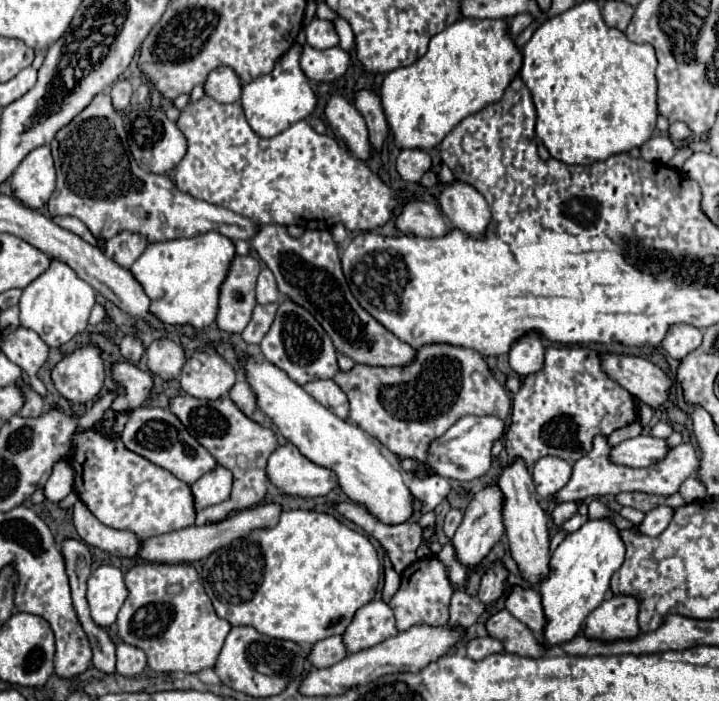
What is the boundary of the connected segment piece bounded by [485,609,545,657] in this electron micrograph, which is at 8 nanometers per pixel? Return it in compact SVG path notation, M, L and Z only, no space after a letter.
M505 609L493 613L485 621L485 629L491 637L495 637L503 643L505 653L513 653L513 655L521 655L521 657L545 655L545 649L539 645L539 639L533 635L533 631L529 627L525 627L521 621L517 621Z

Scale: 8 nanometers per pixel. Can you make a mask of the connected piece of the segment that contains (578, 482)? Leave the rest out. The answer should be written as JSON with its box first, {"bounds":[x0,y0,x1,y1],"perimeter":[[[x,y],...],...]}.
{"bounds":[553,435,697,503],"perimeter":[[[595,435],[591,451],[573,463],[573,475],[571,475],[569,483],[563,489],[559,489],[553,495],[553,499],[557,503],[583,501],[585,497],[617,495],[621,491],[639,491],[639,493],[647,493],[647,495],[669,497],[673,493],[677,493],[679,485],[687,477],[693,477],[695,473],[697,473],[697,449],[693,443],[681,443],[677,447],[671,447],[669,453],[651,467],[625,469],[623,465],[609,465],[609,441],[605,435]]]}

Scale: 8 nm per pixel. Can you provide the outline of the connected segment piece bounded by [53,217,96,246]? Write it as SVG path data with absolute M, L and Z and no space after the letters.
M53 217L53 221L55 221L59 227L67 229L67 231L71 231L71 233L77 233L82 239L96 246L96 238L79 219L75 219L75 217Z

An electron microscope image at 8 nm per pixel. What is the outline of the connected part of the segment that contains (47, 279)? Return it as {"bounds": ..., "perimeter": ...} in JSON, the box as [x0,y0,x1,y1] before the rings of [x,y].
{"bounds":[21,259,95,347],"perimeter":[[[51,259],[51,265],[35,281],[31,281],[21,295],[21,325],[39,333],[49,347],[59,347],[87,327],[91,307],[95,305],[95,291],[89,283],[77,277],[77,273],[59,259]]]}

